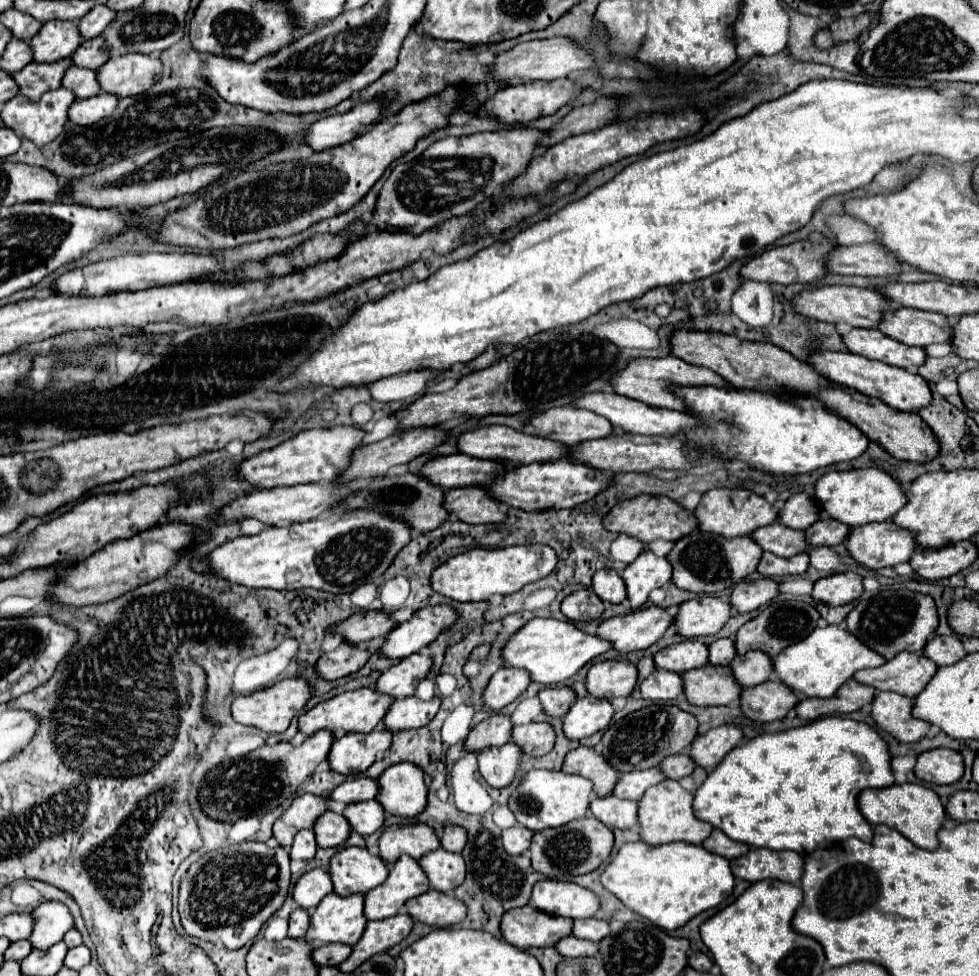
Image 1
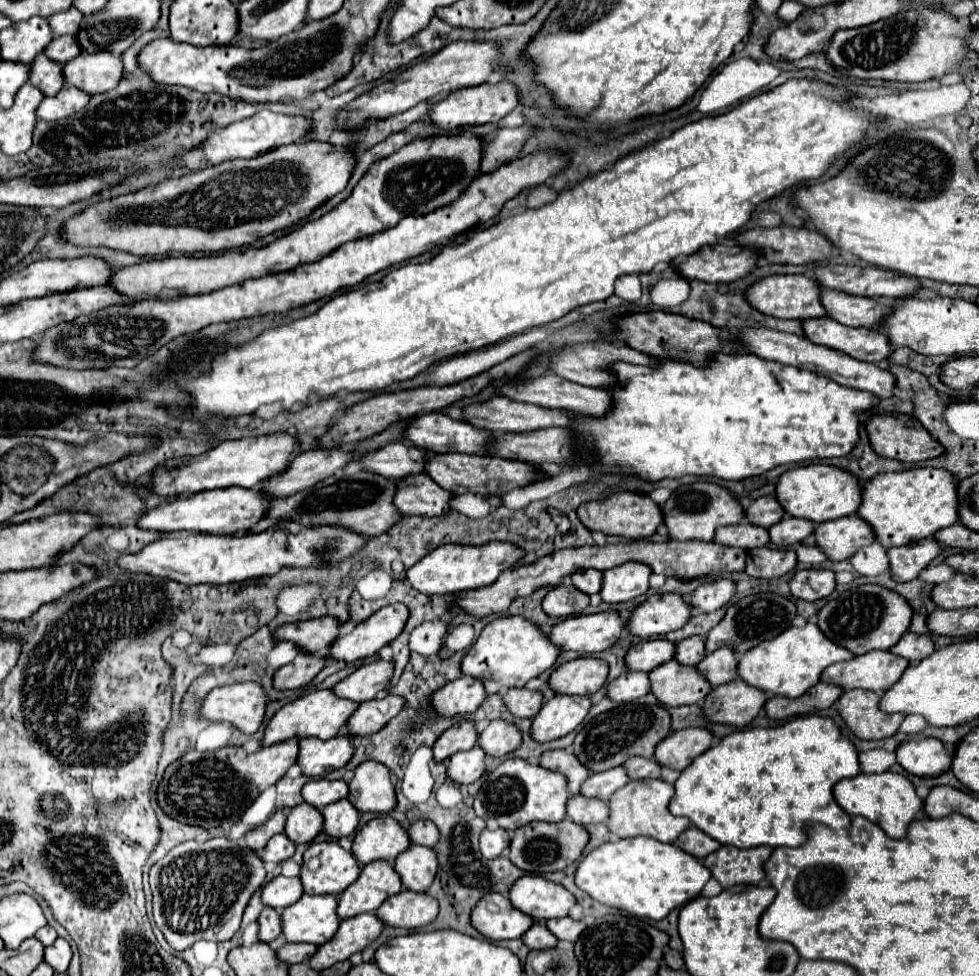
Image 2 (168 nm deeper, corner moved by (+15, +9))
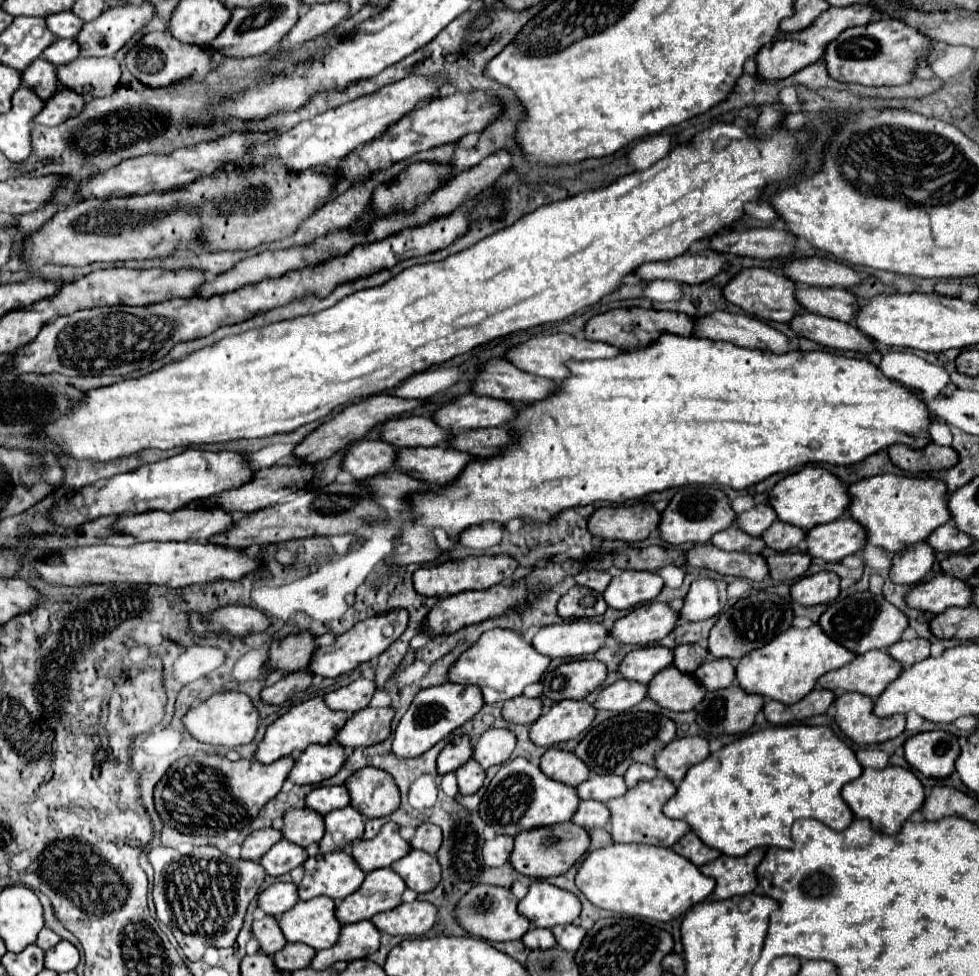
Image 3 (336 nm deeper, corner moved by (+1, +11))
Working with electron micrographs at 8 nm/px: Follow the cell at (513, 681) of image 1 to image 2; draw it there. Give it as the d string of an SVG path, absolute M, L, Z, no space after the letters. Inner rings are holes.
M465 675L457 681L451 681L443 689L439 689L433 695L431 707L443 717L451 717L457 713L465 715L465 713L473 713L475 709L479 709L479 705L485 699L487 699L487 693L485 693L481 679L477 681L477 677Z

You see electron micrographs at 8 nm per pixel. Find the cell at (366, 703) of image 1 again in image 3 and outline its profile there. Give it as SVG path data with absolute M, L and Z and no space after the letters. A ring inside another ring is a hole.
M313 697L309 701L293 705L283 717L279 717L275 723L271 723L267 727L267 733L265 733L263 741L257 745L255 759L259 763L263 763L263 765L269 765L269 763L273 763L273 761L277 761L281 757L299 755L301 751L305 751L313 743L327 745L329 741L335 739L337 731L343 727L345 721L347 721L347 713L343 713L343 711L331 711L323 703L323 697Z

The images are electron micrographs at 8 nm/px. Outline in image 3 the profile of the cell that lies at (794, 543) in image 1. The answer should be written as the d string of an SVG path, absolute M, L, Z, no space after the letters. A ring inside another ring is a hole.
M729 527L729 529L725 529L725 531L715 533L715 535L711 537L711 545L719 547L719 549L723 549L723 551L745 551L745 553L761 553L761 551L765 549L763 539L759 539L759 537L751 539L749 535L741 535L741 531L739 531L737 527Z

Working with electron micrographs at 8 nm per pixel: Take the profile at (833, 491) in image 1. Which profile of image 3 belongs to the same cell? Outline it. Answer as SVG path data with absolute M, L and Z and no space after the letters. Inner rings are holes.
M803 467L801 471L791 473L791 475L783 477L781 481L777 481L769 493L767 503L773 507L779 521L791 523L803 531L809 531L815 525L829 523L829 521L835 521L835 519L845 515L845 511L847 511L847 489L827 469Z

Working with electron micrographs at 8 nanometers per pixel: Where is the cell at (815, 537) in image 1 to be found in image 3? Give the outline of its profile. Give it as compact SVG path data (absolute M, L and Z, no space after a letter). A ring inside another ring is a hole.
M775 521L763 535L761 539L765 541L765 545L777 553L785 553L789 549L795 549L797 543L801 543L805 539L805 531L799 527L791 527L789 523L781 523Z

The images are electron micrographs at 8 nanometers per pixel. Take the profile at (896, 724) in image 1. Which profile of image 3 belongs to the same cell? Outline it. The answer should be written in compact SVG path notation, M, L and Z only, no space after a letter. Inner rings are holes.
M839 693L835 697L835 721L845 737L859 745L895 739L905 729L905 715L879 719L873 715L873 699L859 693Z

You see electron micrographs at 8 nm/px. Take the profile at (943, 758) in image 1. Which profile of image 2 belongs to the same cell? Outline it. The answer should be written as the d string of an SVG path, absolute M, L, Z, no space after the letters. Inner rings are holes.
M917 737L899 745L897 763L913 775L937 777L951 767L951 757L939 739Z

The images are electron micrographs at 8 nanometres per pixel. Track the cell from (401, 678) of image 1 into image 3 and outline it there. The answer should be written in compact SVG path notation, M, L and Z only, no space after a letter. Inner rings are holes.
M361 677L361 679L353 681L353 683L349 683L347 687L325 693L323 701L333 711L355 713L355 711L361 711L361 709L365 709L369 705L373 693L375 693L375 683Z

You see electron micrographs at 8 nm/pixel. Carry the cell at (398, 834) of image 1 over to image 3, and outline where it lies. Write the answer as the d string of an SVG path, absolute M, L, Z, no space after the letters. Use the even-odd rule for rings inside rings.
M385 823L381 831L373 839L361 839L353 843L351 855L359 867L363 867L365 873L389 867L397 859L405 857L411 851L409 843L401 839L399 825Z

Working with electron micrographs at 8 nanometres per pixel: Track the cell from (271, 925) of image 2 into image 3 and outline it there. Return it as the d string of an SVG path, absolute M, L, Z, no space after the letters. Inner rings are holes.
M275 917L255 919L253 927L251 927L251 935L259 941L259 949L265 955L275 955L287 943L287 941L283 941L283 933L279 931Z

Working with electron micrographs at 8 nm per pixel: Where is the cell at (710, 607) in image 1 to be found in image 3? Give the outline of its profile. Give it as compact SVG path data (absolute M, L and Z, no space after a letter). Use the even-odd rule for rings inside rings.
M667 603L641 605L629 615L617 619L609 629L609 637L625 645L651 645L669 635L677 619L679 613Z

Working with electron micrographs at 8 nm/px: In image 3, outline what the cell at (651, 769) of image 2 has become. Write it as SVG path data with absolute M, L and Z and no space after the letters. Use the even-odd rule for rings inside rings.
M631 763L631 767L623 775L627 787L635 787L639 781L647 781L647 779L653 779L653 777L657 777L655 767L653 765L643 765L643 763Z

